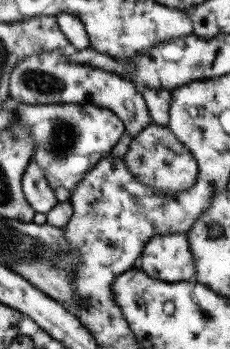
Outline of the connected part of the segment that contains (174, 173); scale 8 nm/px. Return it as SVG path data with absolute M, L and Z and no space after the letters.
M149 124L129 140L123 154L128 172L144 187L160 192L186 191L197 179L197 162L188 149L170 132L168 127Z

